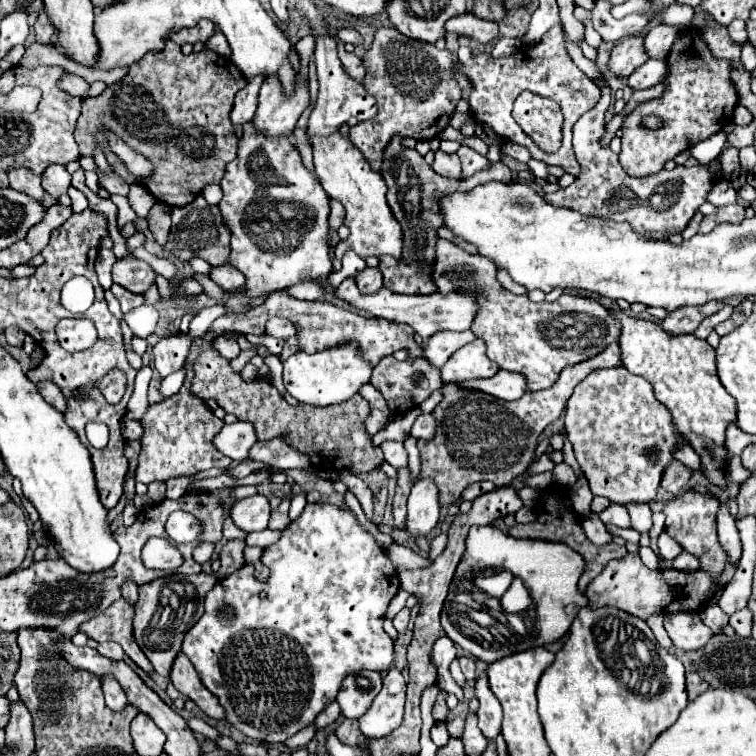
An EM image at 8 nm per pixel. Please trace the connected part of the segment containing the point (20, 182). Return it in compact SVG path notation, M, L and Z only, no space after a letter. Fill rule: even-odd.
M17 169L17 171L9 171L9 181L11 181L11 187L13 187L13 189L19 189L21 193L27 193L29 197L33 195L33 199L35 199L35 201L39 199L47 209L57 203L49 193L43 191L43 187L41 187L41 177L39 177L39 175L29 175L29 171Z

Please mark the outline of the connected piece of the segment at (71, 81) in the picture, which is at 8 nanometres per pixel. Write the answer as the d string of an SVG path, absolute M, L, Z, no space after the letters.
M65 73L59 81L57 81L57 87L69 95L77 95L81 97L83 93L87 93L89 89L89 83L77 75L71 75L71 73Z

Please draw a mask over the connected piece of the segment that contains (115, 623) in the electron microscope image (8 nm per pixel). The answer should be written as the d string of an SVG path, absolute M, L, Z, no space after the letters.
M121 597L103 613L81 623L79 631L85 633L89 639L95 639L97 643L103 643L103 641L119 643L123 647L125 655L131 657L131 661L137 667L141 667L145 673L151 675L155 669L133 639L133 625L131 625L133 623L133 611L135 611L135 605Z

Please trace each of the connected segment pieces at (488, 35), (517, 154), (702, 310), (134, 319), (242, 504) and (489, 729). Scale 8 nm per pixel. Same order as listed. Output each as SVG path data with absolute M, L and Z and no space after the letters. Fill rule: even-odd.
M459 15L459 17L453 17L445 23L445 31L465 35L465 37L475 39L479 43L489 43L489 41L497 39L499 25L493 21L477 19L473 15Z
M503 143L501 151L503 151L507 157L513 157L513 159L523 161L523 163L527 163L527 161L531 159L529 151L527 151L525 147L521 147L521 145L515 145L515 143Z
M744 296L730 297L729 301L717 301L717 303L705 303L701 307L681 307L673 313L667 315L667 319L661 321L661 327L667 335L685 335L685 333L693 333L699 323L703 319L707 319L709 315L715 315L719 309L723 309L725 305L731 305L733 308L737 307L741 302L746 299Z
M141 305L141 307L125 313L123 319L125 319L125 323L131 327L131 331L133 331L135 337L147 339L147 337L155 331L159 313L157 313L157 309L151 307L151 305Z
M259 493L253 495L253 497L245 497L245 499L237 501L237 503L231 507L233 523L235 523L241 531L245 531L245 533L267 529L269 513L271 513L269 501L267 501L265 495L259 495Z
M479 677L475 683L475 697L479 699L479 729L487 739L495 739L501 733L501 721L503 721L503 711L497 701L497 697L489 691L487 677Z

